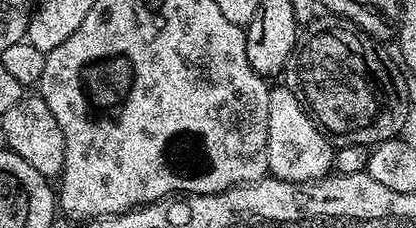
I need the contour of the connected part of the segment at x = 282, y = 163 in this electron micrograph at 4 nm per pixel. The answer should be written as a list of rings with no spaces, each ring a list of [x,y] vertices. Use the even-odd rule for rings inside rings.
[[[285,86],[269,91],[269,174],[288,182],[313,182],[316,178],[326,177],[334,169],[335,150],[332,145],[329,147],[330,139],[311,117],[302,99],[298,95],[297,98]]]

